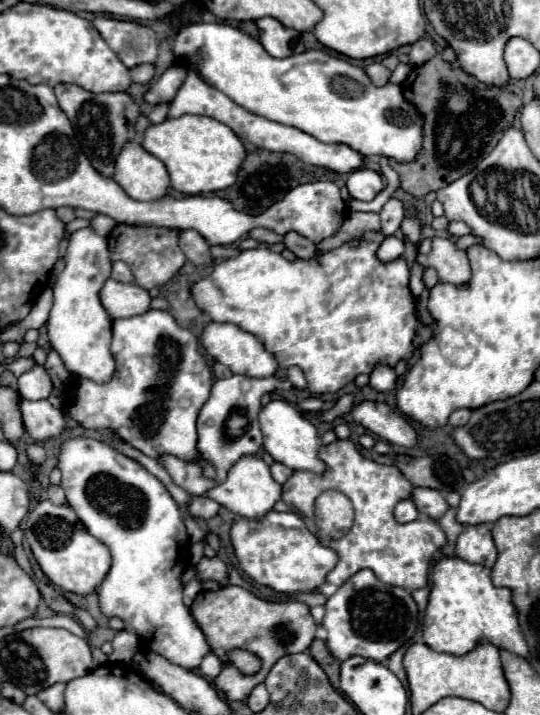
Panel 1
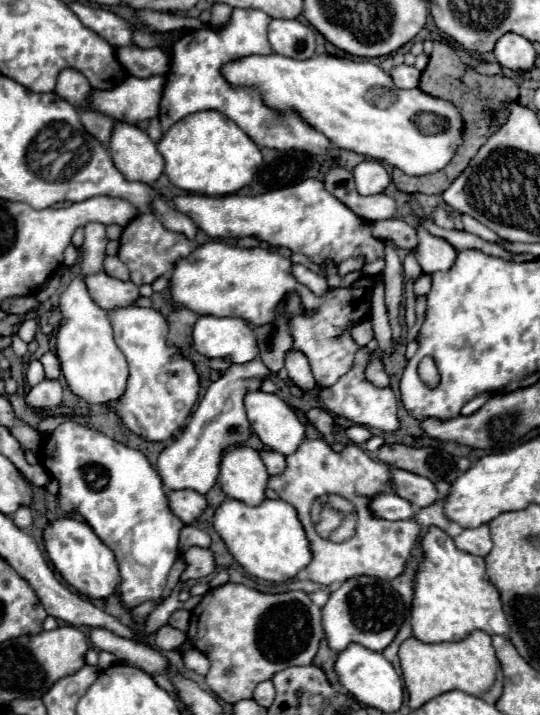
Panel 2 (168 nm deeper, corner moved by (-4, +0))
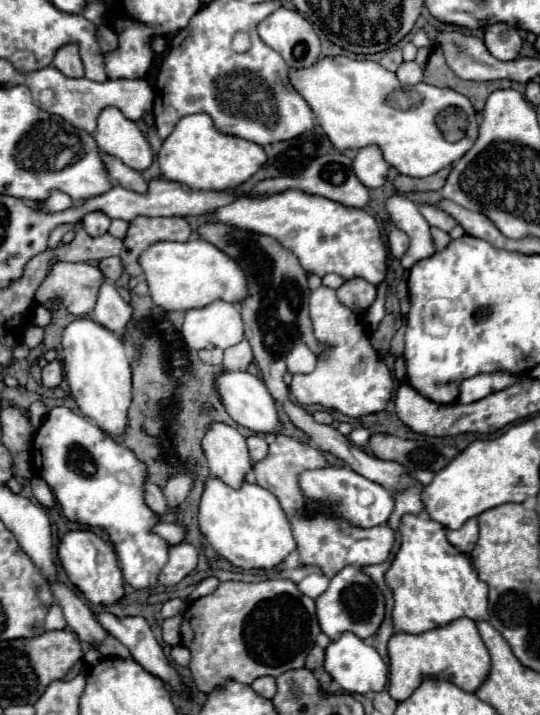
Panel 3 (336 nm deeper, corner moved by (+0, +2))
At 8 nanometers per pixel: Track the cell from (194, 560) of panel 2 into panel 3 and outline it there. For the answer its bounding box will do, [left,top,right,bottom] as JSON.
[160,542,198,586]

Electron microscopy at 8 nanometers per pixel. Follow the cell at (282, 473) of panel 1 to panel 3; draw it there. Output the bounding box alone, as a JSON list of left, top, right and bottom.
[246,434,268,462]

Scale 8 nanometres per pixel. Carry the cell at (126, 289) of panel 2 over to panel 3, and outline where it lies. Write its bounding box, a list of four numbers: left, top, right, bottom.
[36,262,106,316]

